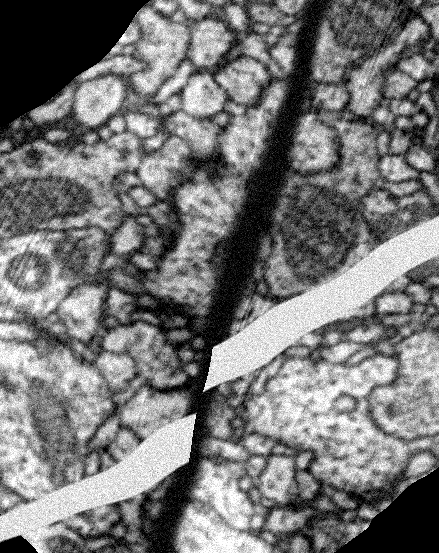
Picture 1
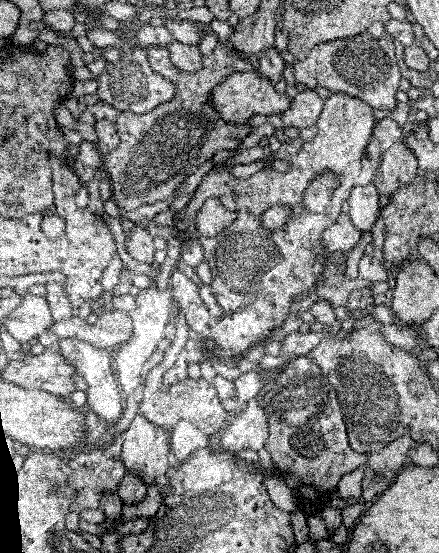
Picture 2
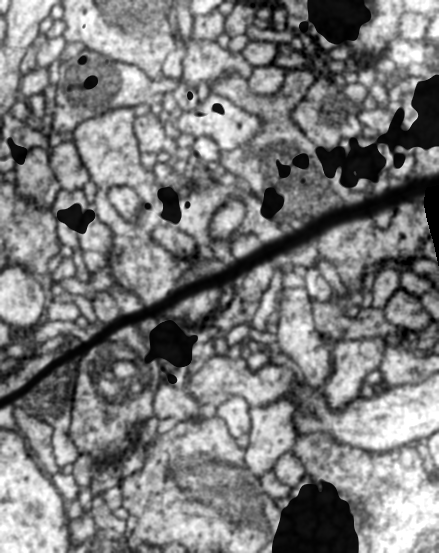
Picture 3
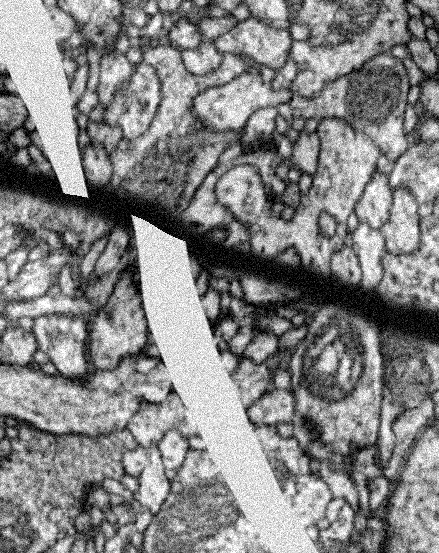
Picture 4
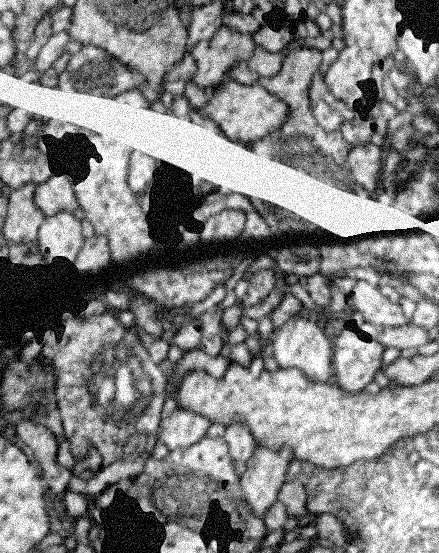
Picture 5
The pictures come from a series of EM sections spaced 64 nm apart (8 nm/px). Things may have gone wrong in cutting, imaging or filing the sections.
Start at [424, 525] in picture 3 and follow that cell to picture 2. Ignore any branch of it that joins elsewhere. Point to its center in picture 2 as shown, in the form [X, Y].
[27, 527]

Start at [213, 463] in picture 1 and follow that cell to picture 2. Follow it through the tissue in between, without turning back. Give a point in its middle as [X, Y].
[47, 371]

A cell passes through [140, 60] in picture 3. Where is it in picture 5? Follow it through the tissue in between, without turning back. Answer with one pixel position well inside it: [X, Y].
[125, 1]

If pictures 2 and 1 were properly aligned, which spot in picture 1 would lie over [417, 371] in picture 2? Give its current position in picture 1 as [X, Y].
[30, 151]

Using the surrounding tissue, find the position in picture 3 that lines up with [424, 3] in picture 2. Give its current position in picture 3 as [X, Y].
[29, 22]

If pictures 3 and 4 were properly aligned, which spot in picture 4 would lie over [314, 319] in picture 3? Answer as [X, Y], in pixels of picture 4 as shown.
[108, 300]

